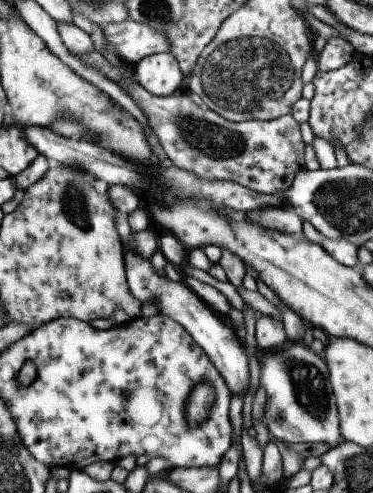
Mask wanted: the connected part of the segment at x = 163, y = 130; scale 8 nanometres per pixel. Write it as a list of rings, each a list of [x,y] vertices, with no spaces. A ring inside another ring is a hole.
[[[97,49],[77,55],[77,59],[89,67],[99,69],[107,75],[107,79],[111,79],[111,83],[115,81],[121,89],[125,89],[149,119],[151,129],[159,137],[169,159],[179,169],[195,173],[203,181],[232,181],[259,193],[273,195],[291,189],[297,175],[306,169],[305,139],[301,125],[291,114],[270,122],[232,122],[206,106],[197,106],[191,101],[187,90],[177,91],[167,97],[149,93],[134,79],[134,73],[129,68],[119,71]]]

